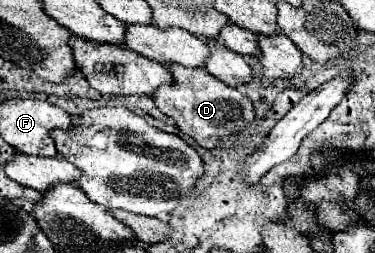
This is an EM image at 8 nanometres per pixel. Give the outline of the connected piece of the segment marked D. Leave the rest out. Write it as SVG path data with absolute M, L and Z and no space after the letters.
M166 63L174 81L168 87L158 87L152 93L156 107L168 115L178 129L192 137L200 147L212 149L220 143L220 139L230 137L232 133L242 131L244 127L254 123L254 105L252 101L238 89L220 83L214 75L210 75L204 67L182 67L178 63Z

